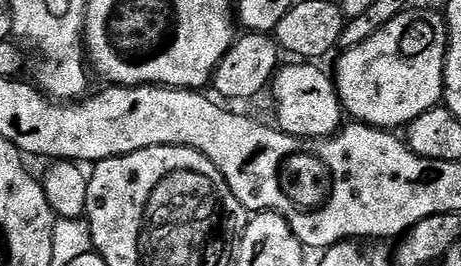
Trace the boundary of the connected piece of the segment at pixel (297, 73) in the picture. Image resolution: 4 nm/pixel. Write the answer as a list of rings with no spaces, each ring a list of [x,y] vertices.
[[[315,63],[284,64],[276,72],[269,93],[275,96],[275,117],[278,128],[294,137],[314,139],[316,137],[332,137],[345,124],[345,110],[335,89],[332,74],[318,69]]]

